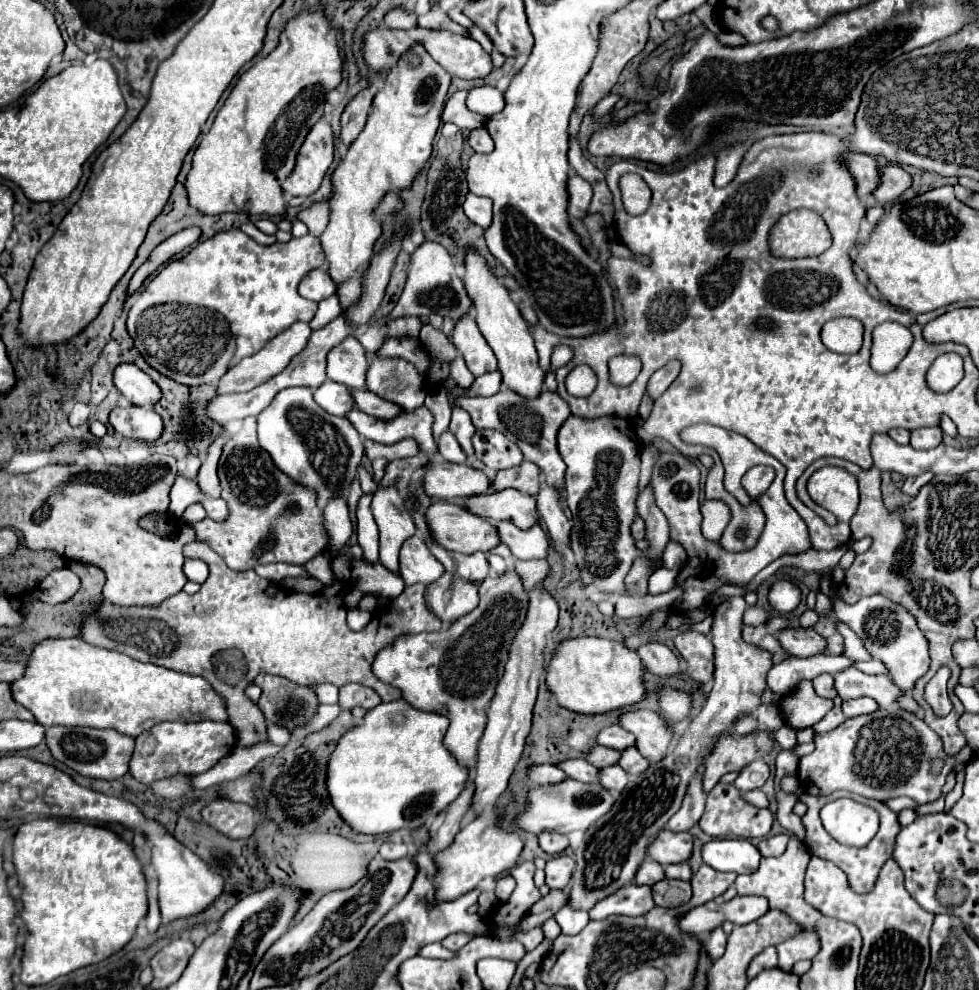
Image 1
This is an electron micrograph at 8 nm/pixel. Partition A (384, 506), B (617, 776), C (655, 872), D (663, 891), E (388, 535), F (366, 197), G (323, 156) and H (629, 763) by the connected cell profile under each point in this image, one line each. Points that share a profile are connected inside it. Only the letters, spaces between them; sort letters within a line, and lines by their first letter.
A E
B
C
D
F
G
H

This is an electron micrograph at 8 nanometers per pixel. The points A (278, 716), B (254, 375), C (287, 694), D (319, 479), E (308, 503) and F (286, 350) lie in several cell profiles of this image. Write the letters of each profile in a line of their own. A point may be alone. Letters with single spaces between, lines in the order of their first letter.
A C
B F
D
E

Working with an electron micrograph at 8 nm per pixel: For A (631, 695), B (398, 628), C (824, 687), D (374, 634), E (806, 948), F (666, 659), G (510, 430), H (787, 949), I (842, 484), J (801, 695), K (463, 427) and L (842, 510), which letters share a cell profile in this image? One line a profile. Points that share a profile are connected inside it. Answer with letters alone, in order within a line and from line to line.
A
B D
C
E H
F
G
I L
J
K

